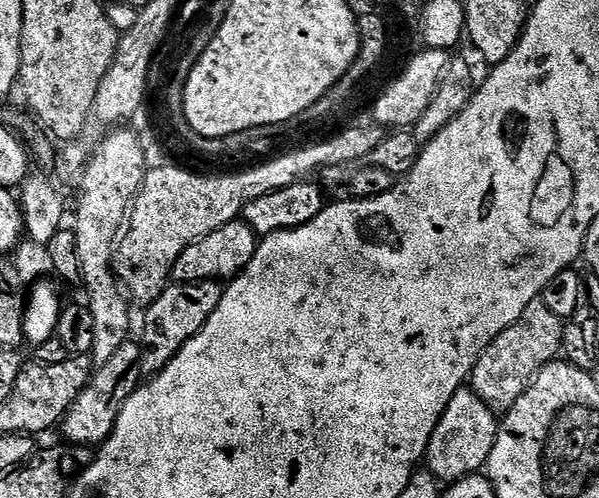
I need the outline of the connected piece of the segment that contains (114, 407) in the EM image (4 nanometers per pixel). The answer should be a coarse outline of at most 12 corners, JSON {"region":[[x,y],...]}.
{"region":[[131,339],[60,422],[74,445],[101,446],[143,381],[142,347]]}

